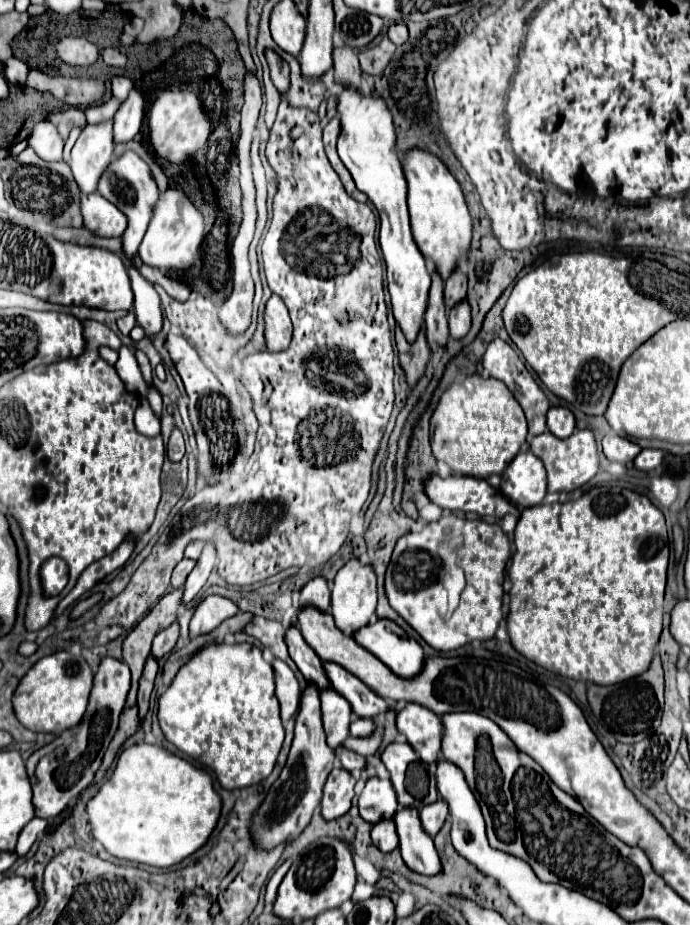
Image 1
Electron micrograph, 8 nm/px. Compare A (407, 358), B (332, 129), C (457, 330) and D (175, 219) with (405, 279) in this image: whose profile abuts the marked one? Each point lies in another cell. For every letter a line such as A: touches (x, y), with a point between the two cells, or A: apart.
A: touches (406, 336)
B: touches (345, 165)
C: apart
D: apart

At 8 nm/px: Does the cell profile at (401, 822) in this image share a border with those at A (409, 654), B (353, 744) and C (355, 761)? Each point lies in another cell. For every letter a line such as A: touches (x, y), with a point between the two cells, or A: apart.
A: apart
B: apart
C: apart

